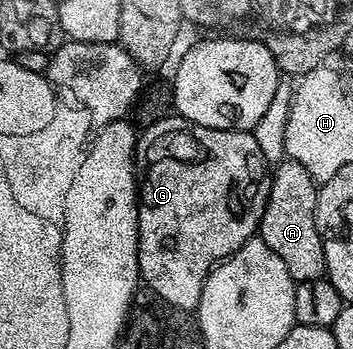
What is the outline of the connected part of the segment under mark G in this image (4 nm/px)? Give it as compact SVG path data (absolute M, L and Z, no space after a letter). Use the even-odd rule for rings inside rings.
M171 115L162 121L157 121L154 125L145 126L141 130L134 151L134 167L137 177L136 196L138 199L138 271L141 280L155 293L151 294L159 302L179 311L193 310L198 304L199 292L202 284L206 282L210 270L219 261L226 260L237 249L244 247L244 243L258 233L258 225L262 222L266 200L270 194L271 174L268 172L266 159L261 154L260 146L256 143L253 132L240 129L209 129L208 127L200 127L191 121L185 121L183 117Z

